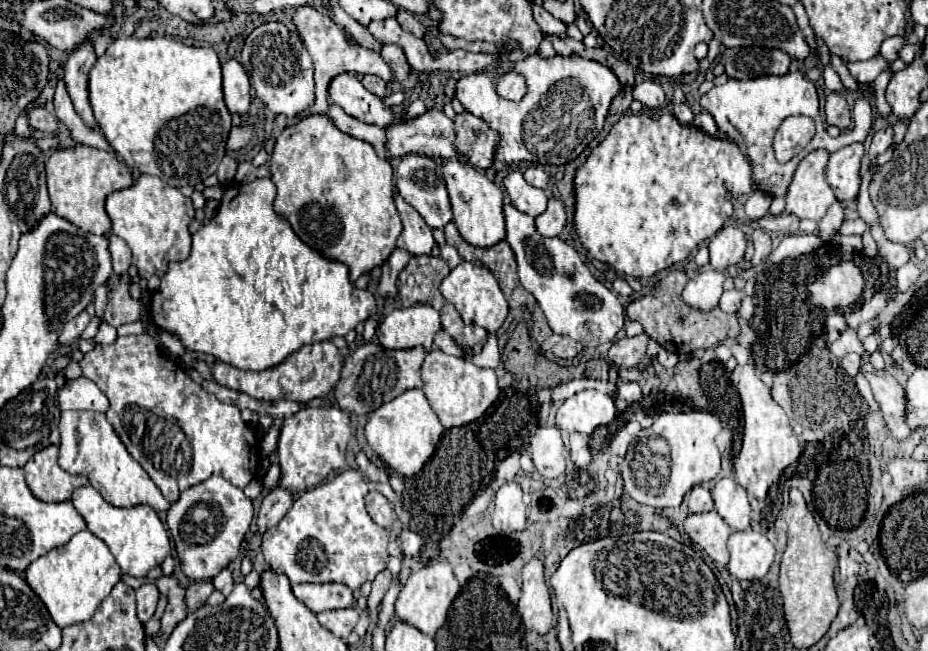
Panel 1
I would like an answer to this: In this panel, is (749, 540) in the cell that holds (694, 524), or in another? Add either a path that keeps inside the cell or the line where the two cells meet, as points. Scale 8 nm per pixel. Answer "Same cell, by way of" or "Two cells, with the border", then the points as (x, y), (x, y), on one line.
Two cells, with the border (726, 568), (730, 561), (730, 553), (727, 547), (727, 541), (734, 532)

